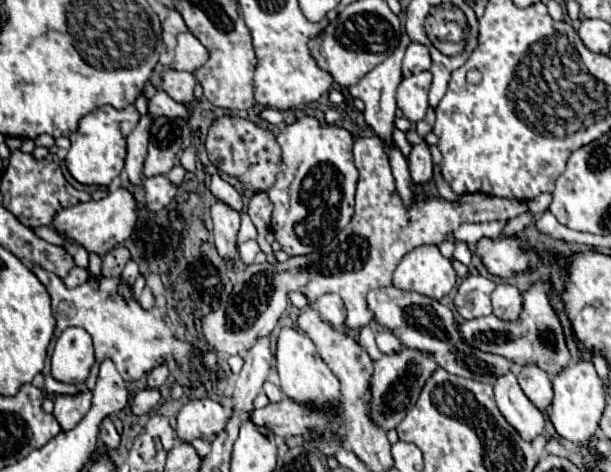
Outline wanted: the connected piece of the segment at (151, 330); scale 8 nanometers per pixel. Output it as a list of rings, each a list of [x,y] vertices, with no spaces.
[[[33,266],[35,276],[39,278],[39,282],[47,288],[49,296],[51,296],[51,312],[53,318],[57,320],[53,339],[47,349],[47,357],[43,376],[45,378],[45,392],[49,394],[49,372],[51,372],[51,356],[53,354],[54,343],[57,336],[69,328],[69,326],[81,326],[89,332],[89,336],[93,338],[93,348],[95,348],[95,364],[89,372],[89,378],[77,386],[77,384],[63,384],[63,382],[55,382],[57,390],[51,388],[53,394],[77,394],[81,390],[91,390],[95,388],[96,380],[99,372],[99,362],[105,358],[111,358],[119,370],[119,374],[123,376],[125,382],[135,382],[139,380],[143,374],[147,374],[149,370],[153,370],[155,366],[167,364],[169,360],[177,362],[179,368],[183,368],[185,372],[199,372],[199,370],[207,370],[209,374],[213,374],[217,380],[225,380],[227,372],[223,370],[223,366],[219,364],[219,360],[215,358],[215,354],[211,350],[201,350],[191,342],[183,342],[179,340],[165,324],[165,308],[151,308],[149,312],[143,310],[139,306],[139,302],[133,300],[133,292],[127,284],[123,284],[121,278],[95,278],[95,280],[87,280],[83,286],[69,290],[63,280],[51,272],[45,272],[39,266]]]

